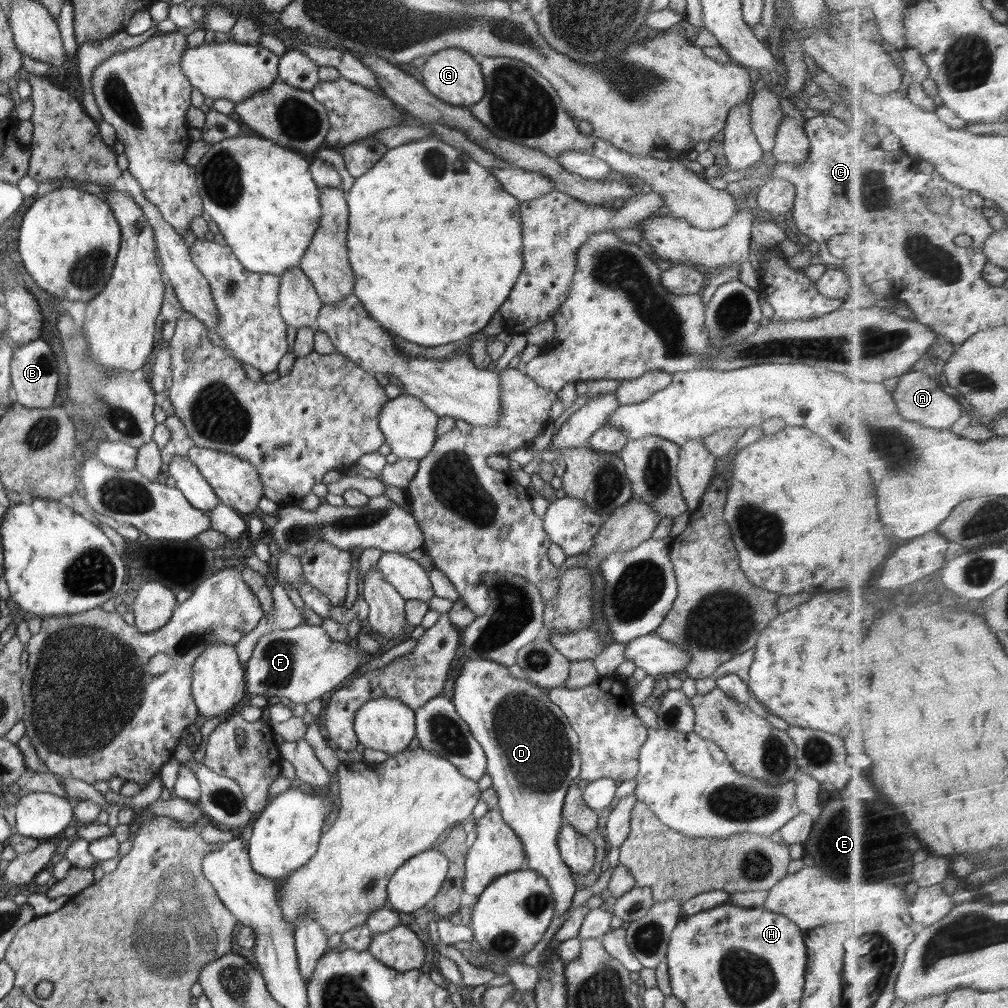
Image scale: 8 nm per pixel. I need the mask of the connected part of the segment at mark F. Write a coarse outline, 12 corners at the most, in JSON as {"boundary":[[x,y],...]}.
{"boundary":[[306,622],[260,637],[250,696],[322,701],[370,657]]}

